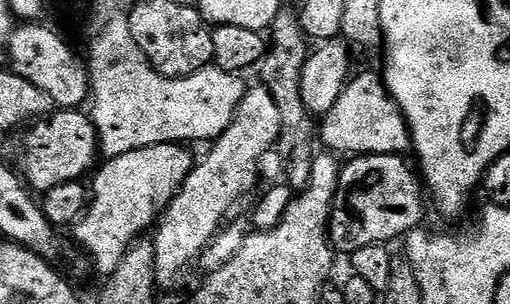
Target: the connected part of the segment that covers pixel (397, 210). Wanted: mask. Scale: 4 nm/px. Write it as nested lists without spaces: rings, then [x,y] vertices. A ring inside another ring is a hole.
[[[364,153],[352,156],[348,160],[351,162],[348,165],[346,162],[340,168],[339,186],[335,202],[331,204],[329,226],[332,246],[340,254],[350,255],[370,245],[387,245],[398,237],[406,238],[424,224],[428,201],[425,185],[416,170],[407,166],[407,159],[397,153]]]

